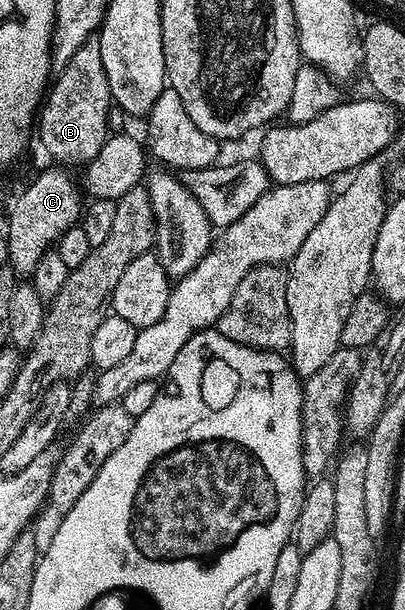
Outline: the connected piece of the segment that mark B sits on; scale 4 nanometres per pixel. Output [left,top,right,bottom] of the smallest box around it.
[36,35,112,167]

